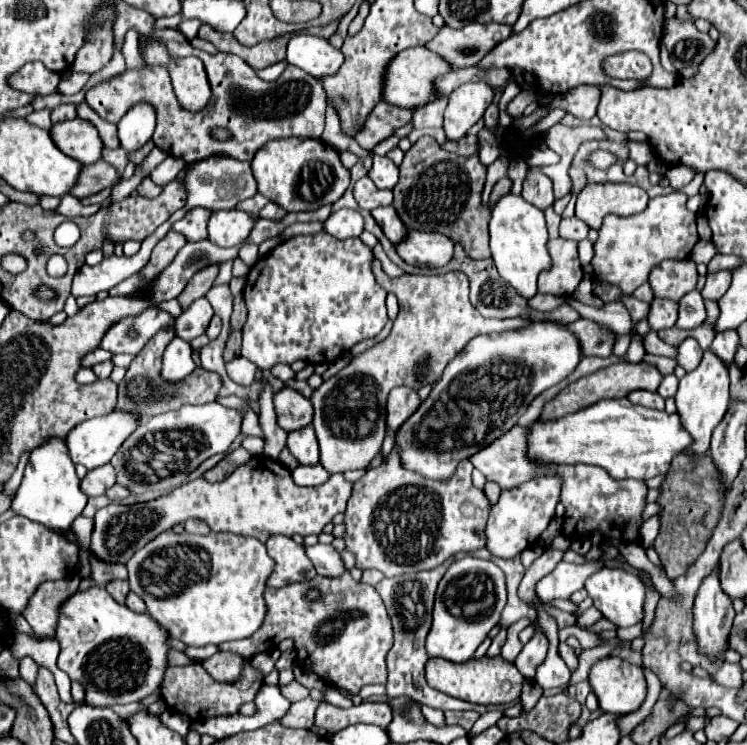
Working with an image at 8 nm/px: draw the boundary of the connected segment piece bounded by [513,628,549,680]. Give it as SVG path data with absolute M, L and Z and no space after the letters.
M537 628L535 638L523 646L521 654L519 654L519 656L515 658L515 662L513 662L513 664L517 666L517 670L523 674L523 678L527 678L527 680L533 680L533 678L535 678L537 666L539 666L539 664L545 660L545 656L547 656L547 646L549 646L549 642L547 642L545 634Z

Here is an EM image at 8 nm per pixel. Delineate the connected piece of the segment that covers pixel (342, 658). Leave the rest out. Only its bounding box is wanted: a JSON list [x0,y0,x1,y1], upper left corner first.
[219,572,393,696]

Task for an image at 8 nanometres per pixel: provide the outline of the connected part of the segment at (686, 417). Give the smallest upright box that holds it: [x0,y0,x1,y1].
[675,352,729,456]

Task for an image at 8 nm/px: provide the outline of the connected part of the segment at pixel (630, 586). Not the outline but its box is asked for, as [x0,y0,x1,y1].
[585,566,645,626]

